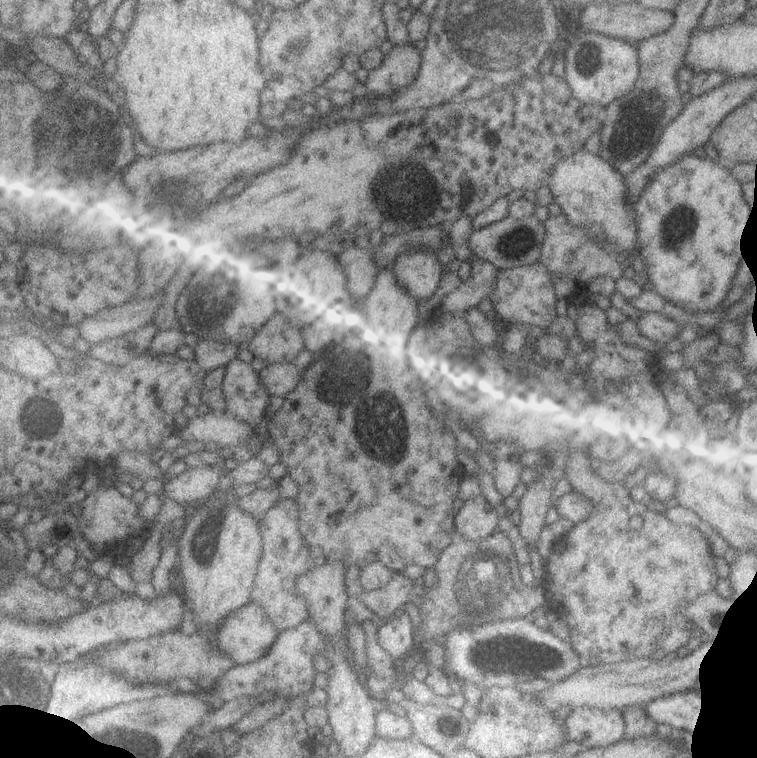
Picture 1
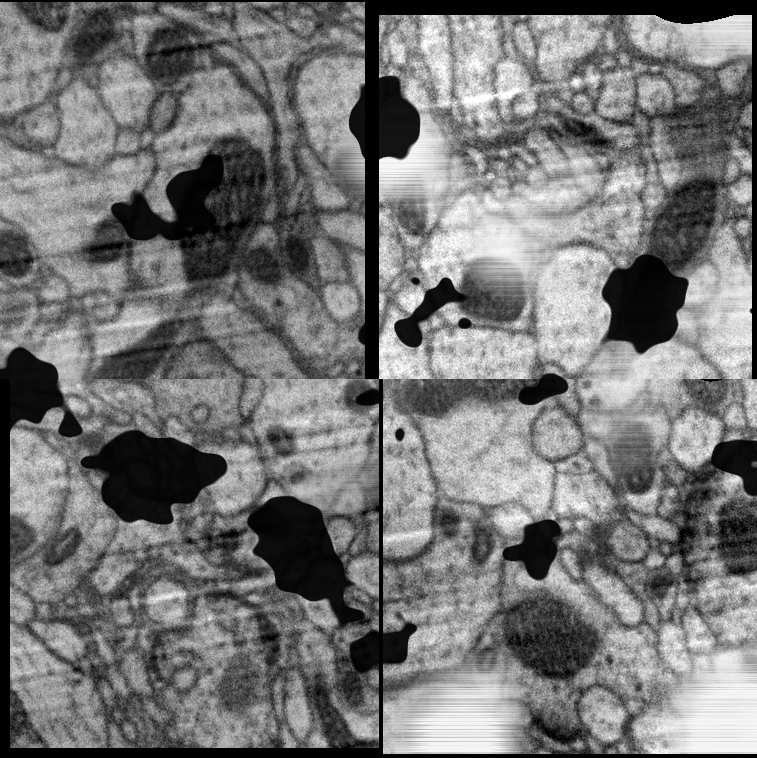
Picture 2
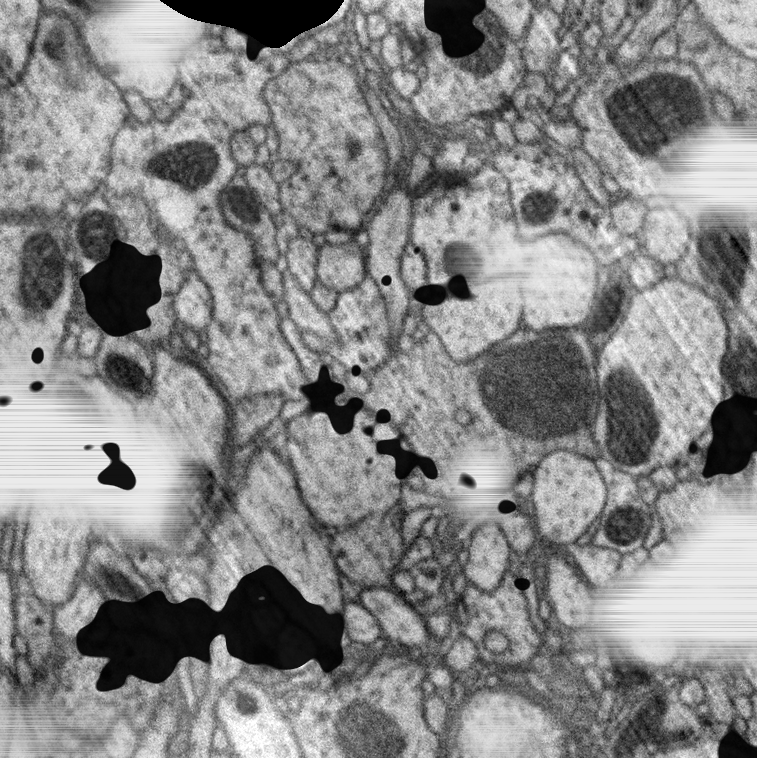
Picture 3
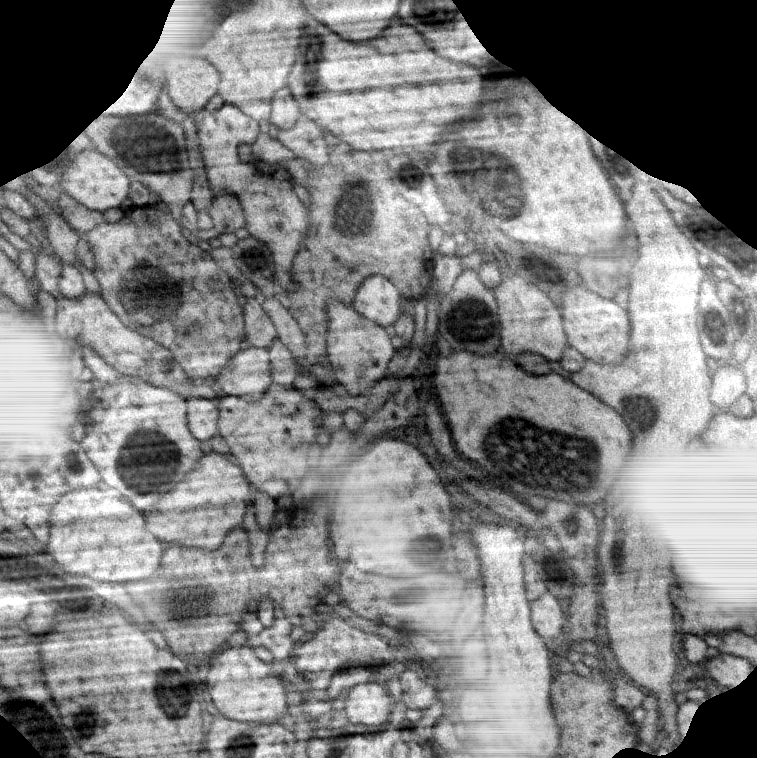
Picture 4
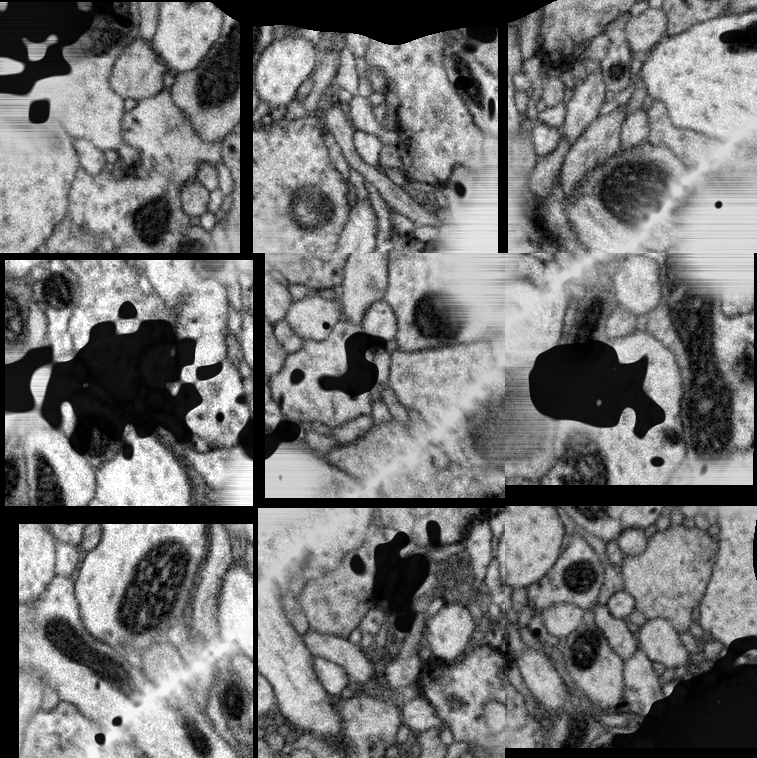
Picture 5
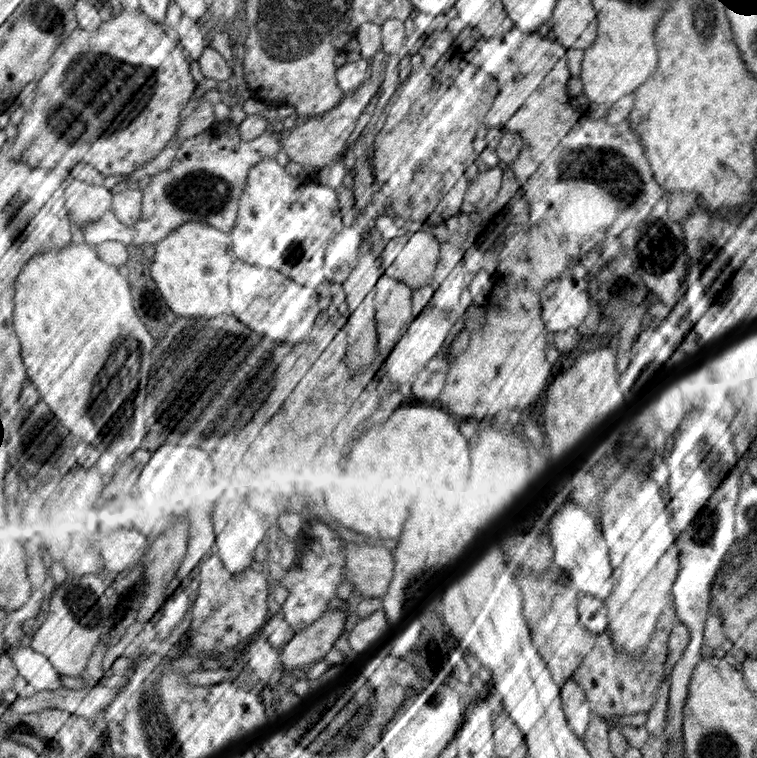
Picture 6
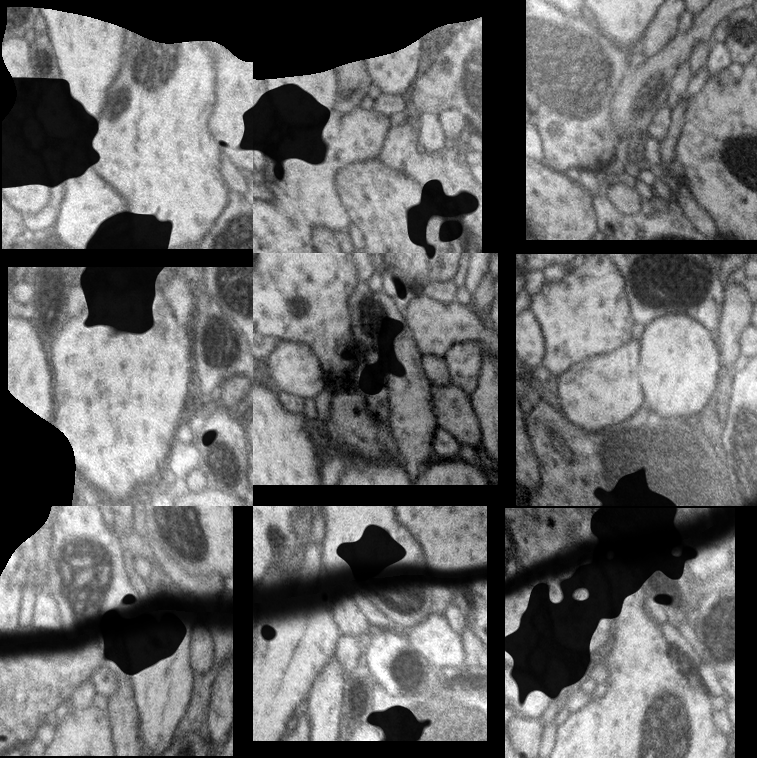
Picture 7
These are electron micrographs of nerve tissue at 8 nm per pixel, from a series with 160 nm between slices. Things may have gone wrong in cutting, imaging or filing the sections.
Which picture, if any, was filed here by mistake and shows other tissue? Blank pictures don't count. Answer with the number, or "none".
1

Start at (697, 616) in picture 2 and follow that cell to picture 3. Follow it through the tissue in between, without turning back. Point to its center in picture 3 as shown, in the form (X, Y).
(302, 254)

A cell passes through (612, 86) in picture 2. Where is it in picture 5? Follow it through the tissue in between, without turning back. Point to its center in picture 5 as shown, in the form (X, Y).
(586, 103)

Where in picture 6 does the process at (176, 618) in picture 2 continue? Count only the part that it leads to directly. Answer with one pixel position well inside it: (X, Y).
(236, 529)

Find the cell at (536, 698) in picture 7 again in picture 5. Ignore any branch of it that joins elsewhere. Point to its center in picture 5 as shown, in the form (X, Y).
(351, 658)

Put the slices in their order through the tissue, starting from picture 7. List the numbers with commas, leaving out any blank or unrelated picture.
7, 6, 3, 5, 4, 2

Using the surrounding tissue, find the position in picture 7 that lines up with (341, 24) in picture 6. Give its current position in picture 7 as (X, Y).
(532, 83)

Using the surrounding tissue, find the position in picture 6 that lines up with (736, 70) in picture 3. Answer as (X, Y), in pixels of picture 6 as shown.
(15, 45)

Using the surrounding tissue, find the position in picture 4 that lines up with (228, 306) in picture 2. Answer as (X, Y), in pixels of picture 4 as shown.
(621, 542)

